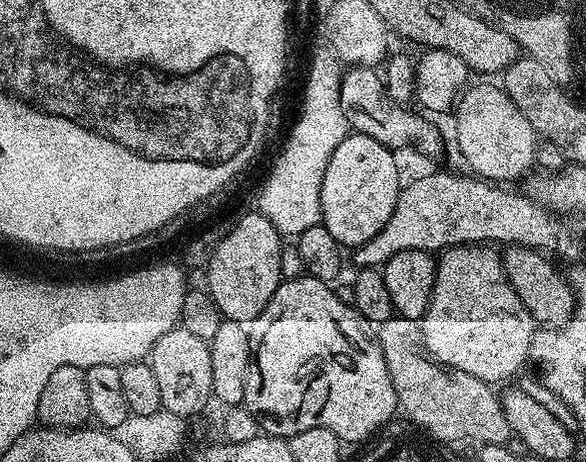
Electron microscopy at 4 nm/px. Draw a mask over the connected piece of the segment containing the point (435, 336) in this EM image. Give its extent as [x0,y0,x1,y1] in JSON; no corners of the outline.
[419,244,538,385]

